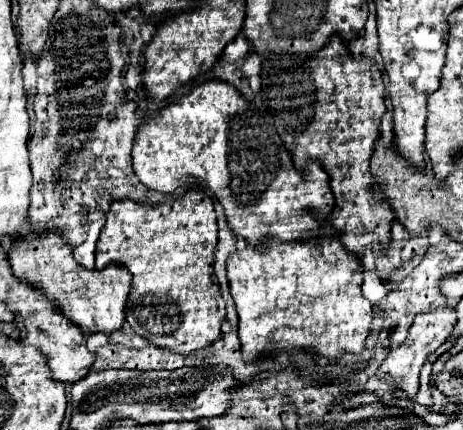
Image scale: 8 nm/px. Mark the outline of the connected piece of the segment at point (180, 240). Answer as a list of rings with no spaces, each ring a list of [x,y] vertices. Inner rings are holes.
[[[193,189],[183,199],[159,205],[139,205],[129,199],[121,199],[111,203],[111,209],[107,213],[107,221],[97,241],[95,267],[107,267],[109,263],[125,263],[125,267],[133,275],[129,313],[127,313],[127,323],[131,325],[131,329],[157,347],[187,355],[195,349],[211,345],[221,337],[221,325],[225,319],[225,301],[219,293],[219,283],[213,273],[215,247],[217,247],[217,215],[213,209],[213,199],[205,191]]]

